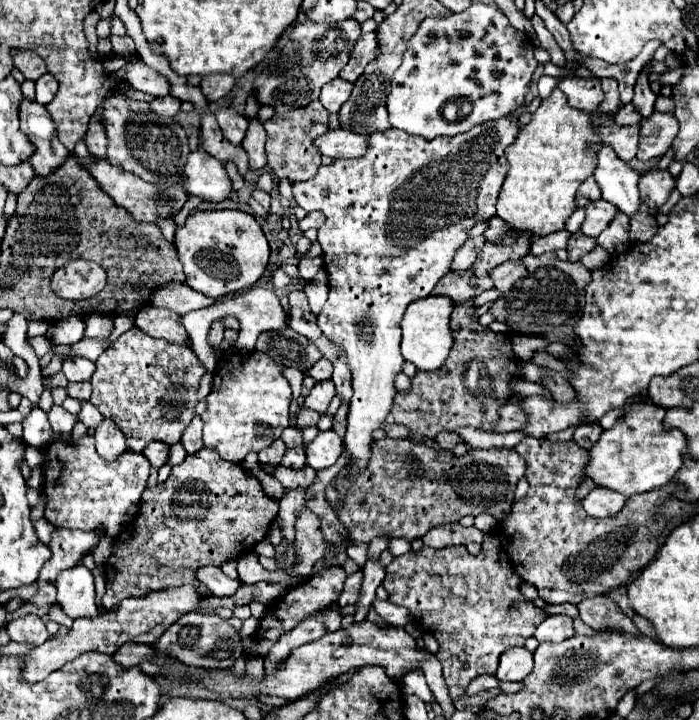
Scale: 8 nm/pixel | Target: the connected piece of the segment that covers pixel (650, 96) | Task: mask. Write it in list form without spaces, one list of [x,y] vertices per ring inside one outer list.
[[[642,69],[638,75],[638,83],[634,87],[634,99],[632,105],[642,113],[642,117],[648,117],[654,111],[654,101],[656,95],[650,89],[650,79],[648,79],[648,71]]]

